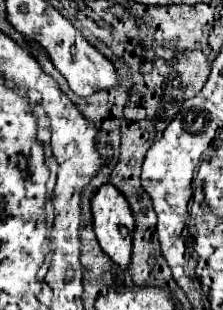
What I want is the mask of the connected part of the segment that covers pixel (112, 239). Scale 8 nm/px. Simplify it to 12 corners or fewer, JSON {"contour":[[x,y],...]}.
{"contour":[[112,183],[92,195],[94,233],[114,263],[130,263],[134,217]]}

